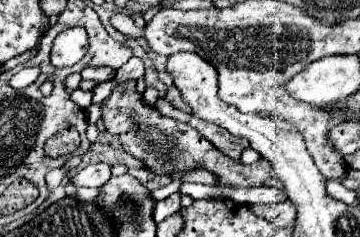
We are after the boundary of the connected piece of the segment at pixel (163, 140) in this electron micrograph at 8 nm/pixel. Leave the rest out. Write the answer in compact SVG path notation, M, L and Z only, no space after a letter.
M123 82L113 88L111 96L103 106L103 122L111 134L121 138L123 148L145 162L149 170L155 174L171 174L175 170L183 172L187 168L205 168L219 176L219 184L225 186L261 186L267 178L273 178L273 168L269 168L269 160L257 160L251 166L229 160L229 156L217 152L209 140L205 140L197 130L189 124L177 122L173 118L161 116L153 106L147 106L143 98L135 90L135 82Z

